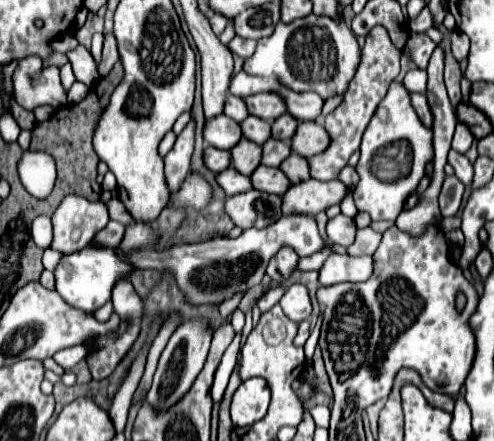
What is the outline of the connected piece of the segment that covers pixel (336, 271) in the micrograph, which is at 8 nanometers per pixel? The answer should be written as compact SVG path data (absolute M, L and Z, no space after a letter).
M331 254L319 270L321 286L333 286L341 282L365 282L373 276L373 256L349 256Z

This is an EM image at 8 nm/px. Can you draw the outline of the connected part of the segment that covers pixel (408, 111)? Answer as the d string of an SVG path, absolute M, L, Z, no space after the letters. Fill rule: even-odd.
M393 82L385 100L381 102L381 106L377 108L377 112L373 114L365 134L363 134L363 142L361 142L361 158L357 164L357 172L361 176L359 184L353 188L353 200L355 206L363 212L369 212L373 220L397 220L397 216L403 210L403 202L407 200L407 196L417 192L419 180L425 176L425 168L427 164L433 160L433 132L429 128L425 128L411 104L411 92L405 88L403 82ZM389 146L403 146L403 150L387 150Z

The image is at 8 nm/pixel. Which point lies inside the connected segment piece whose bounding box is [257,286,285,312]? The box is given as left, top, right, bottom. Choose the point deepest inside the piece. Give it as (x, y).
(271, 297)

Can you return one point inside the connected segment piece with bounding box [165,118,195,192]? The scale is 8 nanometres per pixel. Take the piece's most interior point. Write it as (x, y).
(178, 162)

